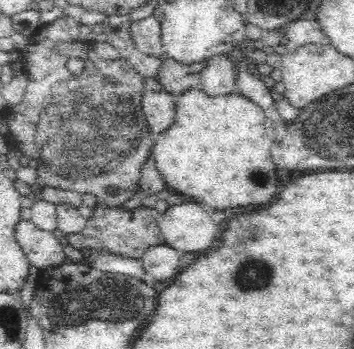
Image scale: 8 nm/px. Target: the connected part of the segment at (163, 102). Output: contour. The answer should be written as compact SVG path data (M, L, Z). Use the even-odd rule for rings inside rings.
M167 90L160 92L147 91L143 93L143 112L154 141L161 138L176 121L176 97Z

